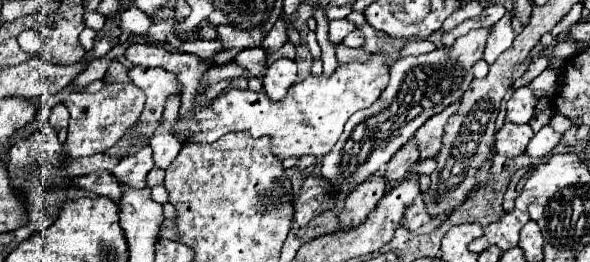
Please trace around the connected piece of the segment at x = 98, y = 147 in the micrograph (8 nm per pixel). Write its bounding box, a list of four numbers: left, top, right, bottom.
[64,83,144,159]

